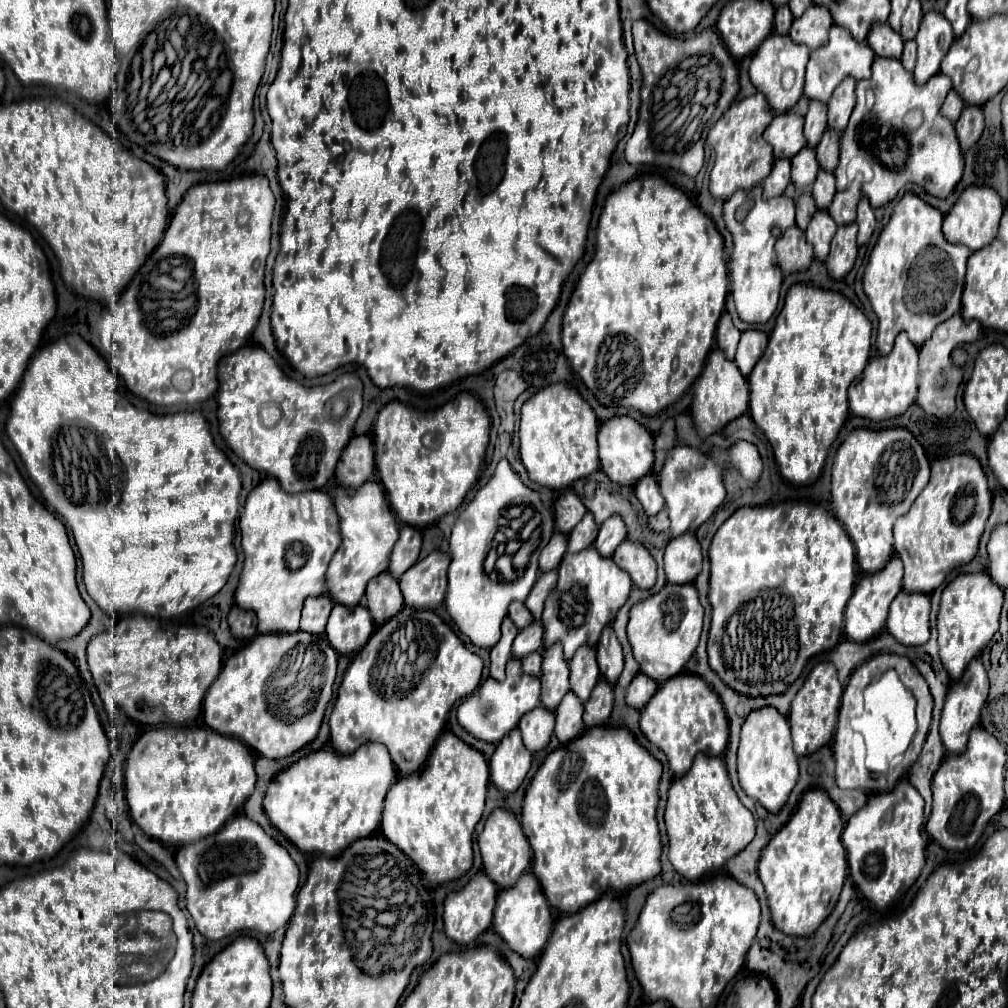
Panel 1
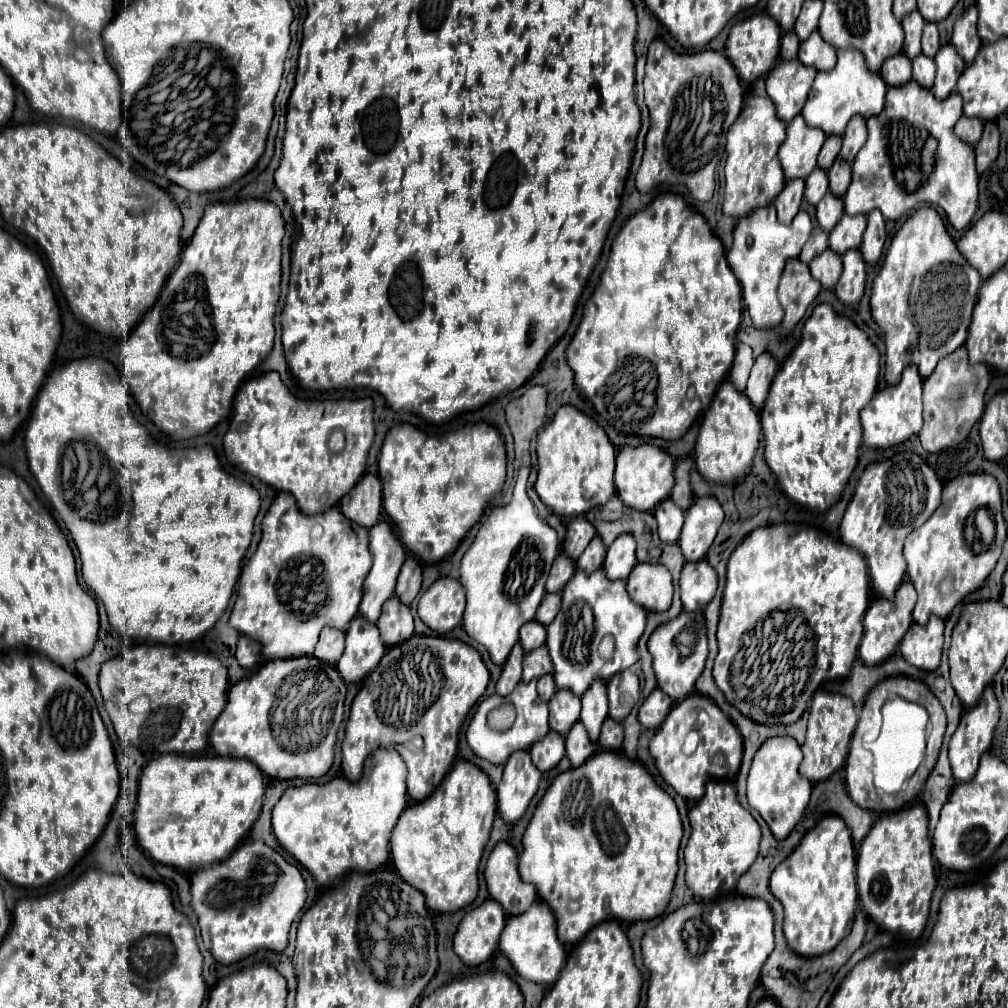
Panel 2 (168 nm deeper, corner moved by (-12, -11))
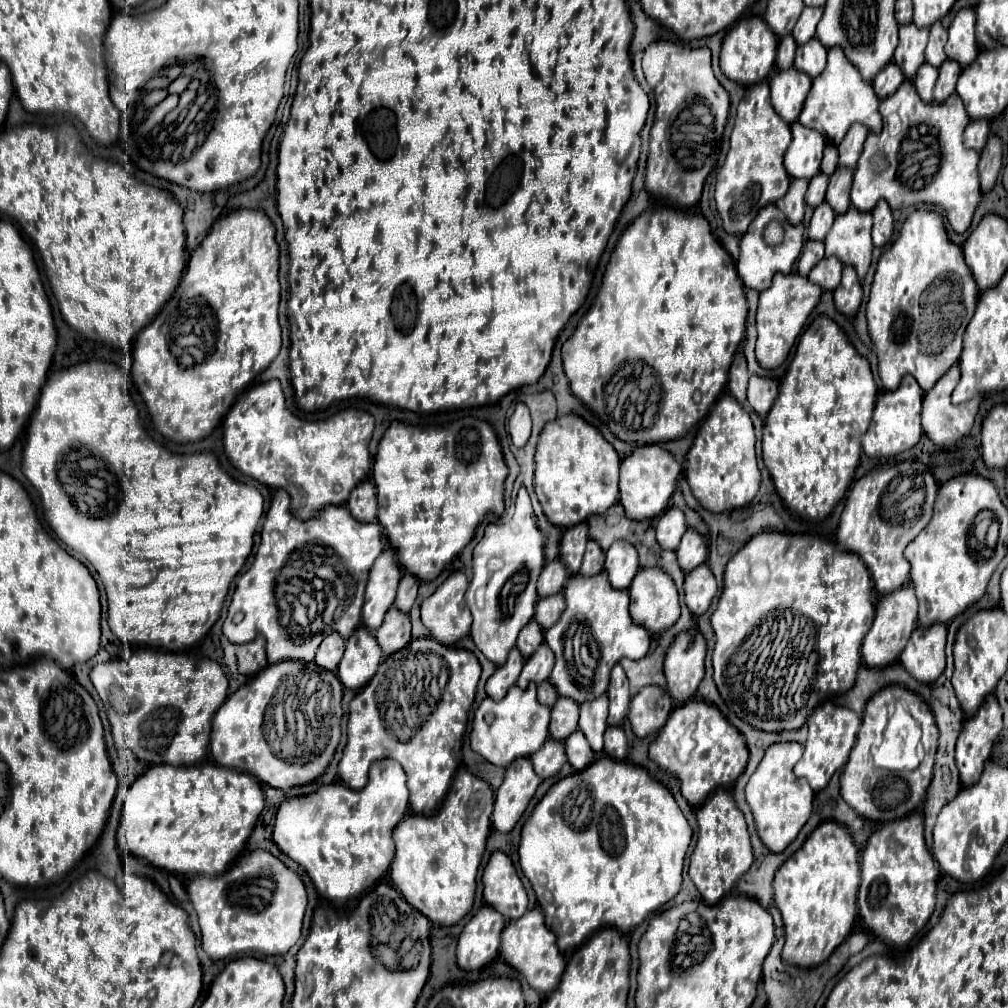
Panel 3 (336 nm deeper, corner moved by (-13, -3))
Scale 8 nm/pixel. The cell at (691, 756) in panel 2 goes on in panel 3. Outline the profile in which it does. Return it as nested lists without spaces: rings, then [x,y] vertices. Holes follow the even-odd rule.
[[[698,697],[684,701],[674,709],[670,723],[658,731],[648,753],[654,763],[682,781],[682,795],[694,807],[702,805],[716,787],[732,787],[748,761],[746,741],[738,735],[738,729],[730,727],[718,707]]]

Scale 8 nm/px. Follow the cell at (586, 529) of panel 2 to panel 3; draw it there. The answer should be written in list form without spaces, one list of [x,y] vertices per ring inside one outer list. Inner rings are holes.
[[[578,523],[578,527],[570,527],[564,531],[560,541],[560,559],[566,563],[570,575],[578,573],[582,565],[582,555],[588,543],[588,525]]]

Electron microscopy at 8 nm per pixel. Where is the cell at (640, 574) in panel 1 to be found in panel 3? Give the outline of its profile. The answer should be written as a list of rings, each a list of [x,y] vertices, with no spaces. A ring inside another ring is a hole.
[[[658,567],[640,569],[630,585],[630,613],[652,635],[672,627],[680,617],[674,581]]]

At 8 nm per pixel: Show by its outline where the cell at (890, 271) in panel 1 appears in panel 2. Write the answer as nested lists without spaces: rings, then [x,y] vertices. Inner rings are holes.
[[[931,207],[917,209],[895,233],[885,255],[885,263],[879,271],[879,277],[873,279],[871,317],[883,331],[883,341],[887,349],[885,379],[889,385],[897,385],[901,381],[903,369],[909,365],[915,365],[919,369],[919,375],[927,379],[937,367],[939,359],[951,355],[955,349],[965,345],[979,287],[981,287],[979,271],[965,263],[963,255],[955,247],[955,241],[949,237],[939,213]]]

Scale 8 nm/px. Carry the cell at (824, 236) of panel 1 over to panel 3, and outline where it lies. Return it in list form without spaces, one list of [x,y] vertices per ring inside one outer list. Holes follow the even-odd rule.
[[[824,257],[820,259],[820,263],[816,263],[810,271],[810,281],[820,285],[822,289],[836,289],[840,283],[840,275],[842,275],[842,263],[836,257]]]

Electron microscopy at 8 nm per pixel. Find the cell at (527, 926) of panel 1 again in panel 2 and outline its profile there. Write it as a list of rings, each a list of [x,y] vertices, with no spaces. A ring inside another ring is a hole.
[[[537,901],[525,915],[515,915],[513,919],[507,919],[507,925],[499,939],[499,949],[507,955],[515,971],[539,985],[553,985],[565,965],[565,947],[557,943],[557,927],[553,927],[553,911],[545,907],[545,903]]]

